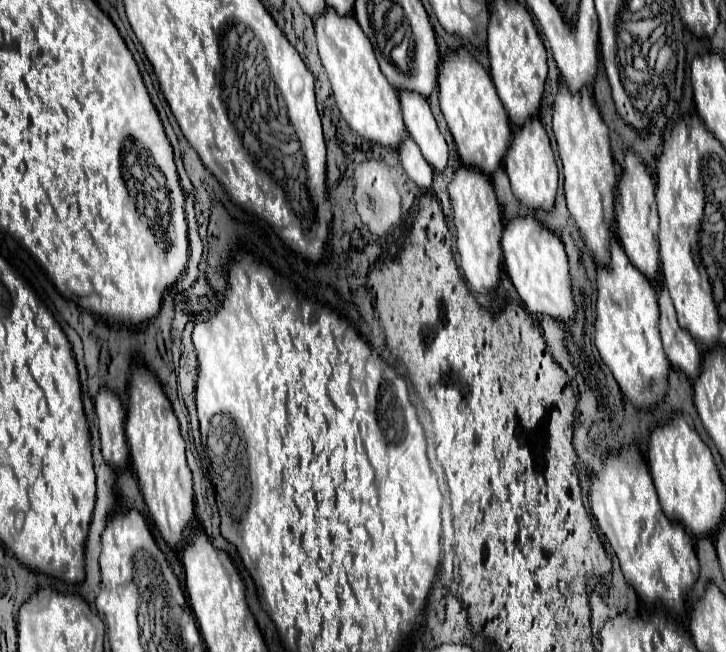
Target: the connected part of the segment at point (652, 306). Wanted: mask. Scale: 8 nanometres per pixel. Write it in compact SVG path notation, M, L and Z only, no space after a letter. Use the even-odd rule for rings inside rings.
M616 236L610 240L610 270L598 266L596 348L612 370L622 394L636 408L650 408L666 392L670 362L658 334L658 303L652 282L632 266Z

